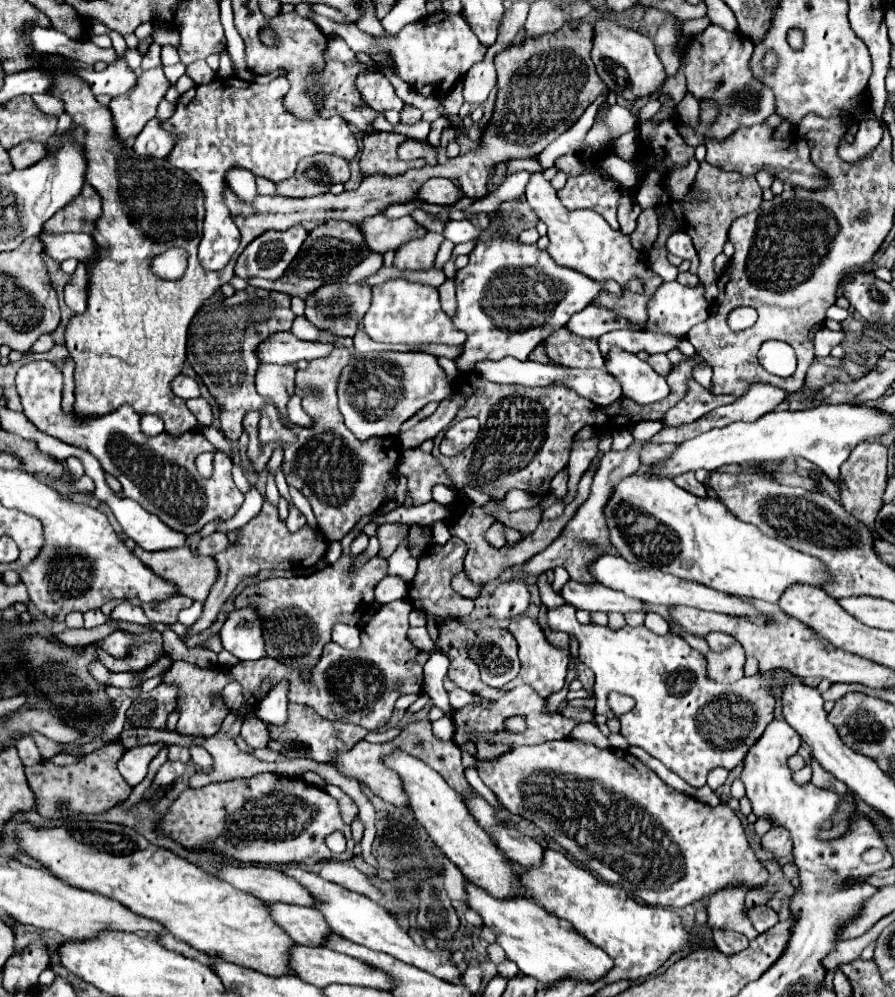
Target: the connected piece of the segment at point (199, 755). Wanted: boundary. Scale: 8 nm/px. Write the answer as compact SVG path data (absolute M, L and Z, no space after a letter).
M190 746L190 754L192 754L192 760L194 760L200 768L204 768L204 770L210 770L210 768L212 768L214 758L212 758L204 748L200 748L200 746Z

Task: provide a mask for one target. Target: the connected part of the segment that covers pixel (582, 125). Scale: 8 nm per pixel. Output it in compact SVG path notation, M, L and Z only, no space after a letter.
M608 90L600 96L600 98L596 98L588 108L586 108L586 112L578 118L578 122L570 128L570 130L566 130L562 136L558 136L552 144L549 144L542 154L538 156L538 164L546 170L546 168L552 168L554 166L554 160L558 158L558 156L562 156L562 154L574 154L574 152L578 152L580 150L580 146L582 146L582 142L584 142L584 138L586 138L586 134L588 134L588 130L592 128L592 124L594 124L594 118L596 118L596 110L600 108L600 104L606 100L606 96L608 96Z

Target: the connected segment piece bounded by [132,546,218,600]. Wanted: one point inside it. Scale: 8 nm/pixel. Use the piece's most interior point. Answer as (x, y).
(194, 575)

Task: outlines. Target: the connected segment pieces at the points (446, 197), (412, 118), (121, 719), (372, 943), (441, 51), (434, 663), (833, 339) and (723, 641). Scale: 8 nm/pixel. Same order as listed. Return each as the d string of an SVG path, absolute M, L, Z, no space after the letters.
M432 178L420 190L418 196L428 204L456 204L462 196L460 188L448 178Z
M404 104L404 108L400 110L400 122L402 124L416 124L422 118L422 110L418 110L412 104Z
M126 698L121 706L116 711L116 716L114 716L114 720L110 722L110 724L106 724L104 726L104 730L102 730L102 734L100 734L100 738L104 738L104 740L108 740L108 738L114 738L114 736L118 736L120 732L122 732L122 728L124 728L124 722L126 722L126 711L133 703L131 698Z
M280 864L276 866L280 868L280 872L288 872L288 876L300 880L300 884L304 884L304 888L308 888L308 894L312 896L312 906L316 912L320 912L326 920L326 924L340 936L356 942L356 944L362 944L366 948L372 948L376 952L386 952L406 964L412 964L420 970L426 970L428 974L436 976L436 978L442 978L442 980L456 980L456 978L462 978L462 972L452 966L450 962L450 952L446 950L428 950L428 948L420 948L414 944L414 940L408 936L408 932L404 932L400 928L400 924L396 922L396 918L392 914L388 914L380 904L376 904L374 900L358 894L358 892L352 892L352 890L346 890L338 884L332 884L324 878L320 878L318 874L312 874L312 872L306 872L302 868L298 868L296 864Z
M436 12L404 26L396 36L372 36L372 40L388 54L396 76L424 96L446 96L452 84L462 80L468 68L486 56L486 48L460 14Z
M432 652L424 666L424 694L428 694L434 700L434 704L444 712L448 712L450 708L448 692L442 686L448 666L450 666L450 660L440 652Z
M822 326L818 332L816 332L816 338L814 338L814 346L816 346L816 356L828 356L830 350L840 344L844 338L844 332L832 332L828 330L826 326Z
M710 632L708 636L706 636L706 642L708 642L708 646L710 646L710 650L714 652L720 652L720 650L724 650L728 644L736 644L736 638L734 636L728 636L728 634L722 634L722 632Z

